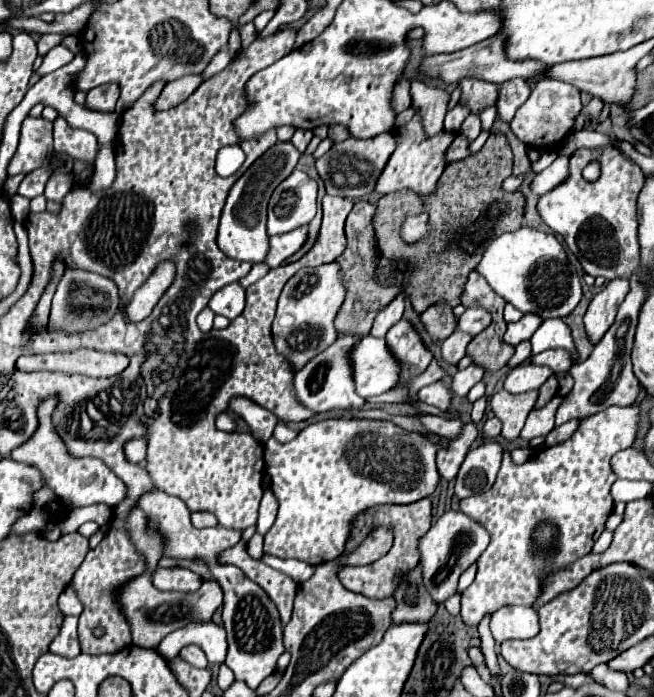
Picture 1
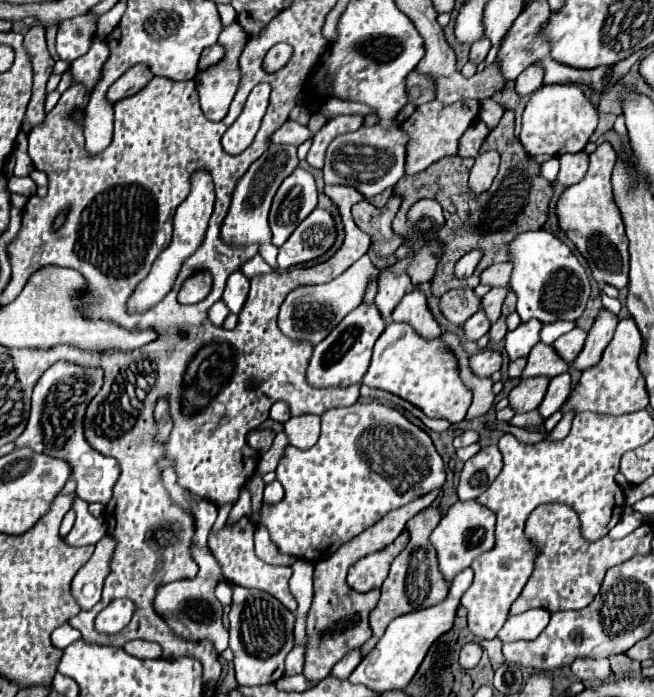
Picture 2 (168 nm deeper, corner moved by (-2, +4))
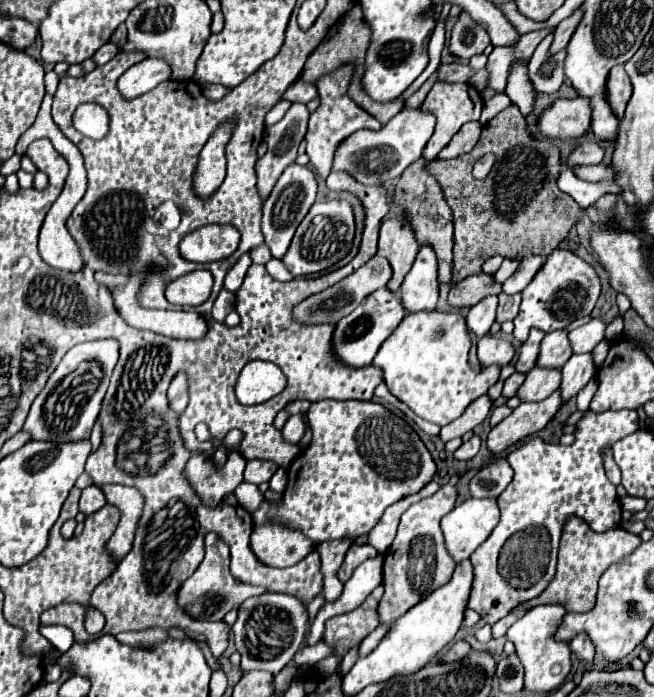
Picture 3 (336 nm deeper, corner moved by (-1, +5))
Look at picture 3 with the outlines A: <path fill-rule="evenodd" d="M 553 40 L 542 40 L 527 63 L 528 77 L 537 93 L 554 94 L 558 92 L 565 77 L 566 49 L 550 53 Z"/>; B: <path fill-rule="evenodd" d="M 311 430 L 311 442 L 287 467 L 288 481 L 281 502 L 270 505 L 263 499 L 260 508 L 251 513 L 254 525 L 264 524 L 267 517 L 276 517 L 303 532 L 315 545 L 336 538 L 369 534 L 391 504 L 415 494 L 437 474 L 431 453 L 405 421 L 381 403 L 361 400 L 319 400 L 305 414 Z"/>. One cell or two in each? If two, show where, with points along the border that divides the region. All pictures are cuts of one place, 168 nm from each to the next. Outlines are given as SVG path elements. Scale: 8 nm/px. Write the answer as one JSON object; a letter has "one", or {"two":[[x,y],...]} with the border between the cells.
{"A":"one","B":"one"}

